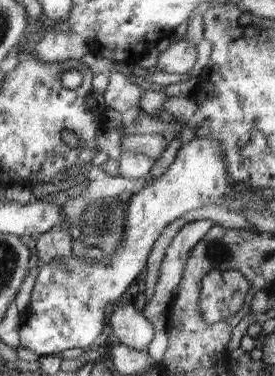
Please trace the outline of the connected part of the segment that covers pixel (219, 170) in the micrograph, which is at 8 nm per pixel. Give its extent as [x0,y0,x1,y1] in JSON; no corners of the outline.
[19,137,234,356]

